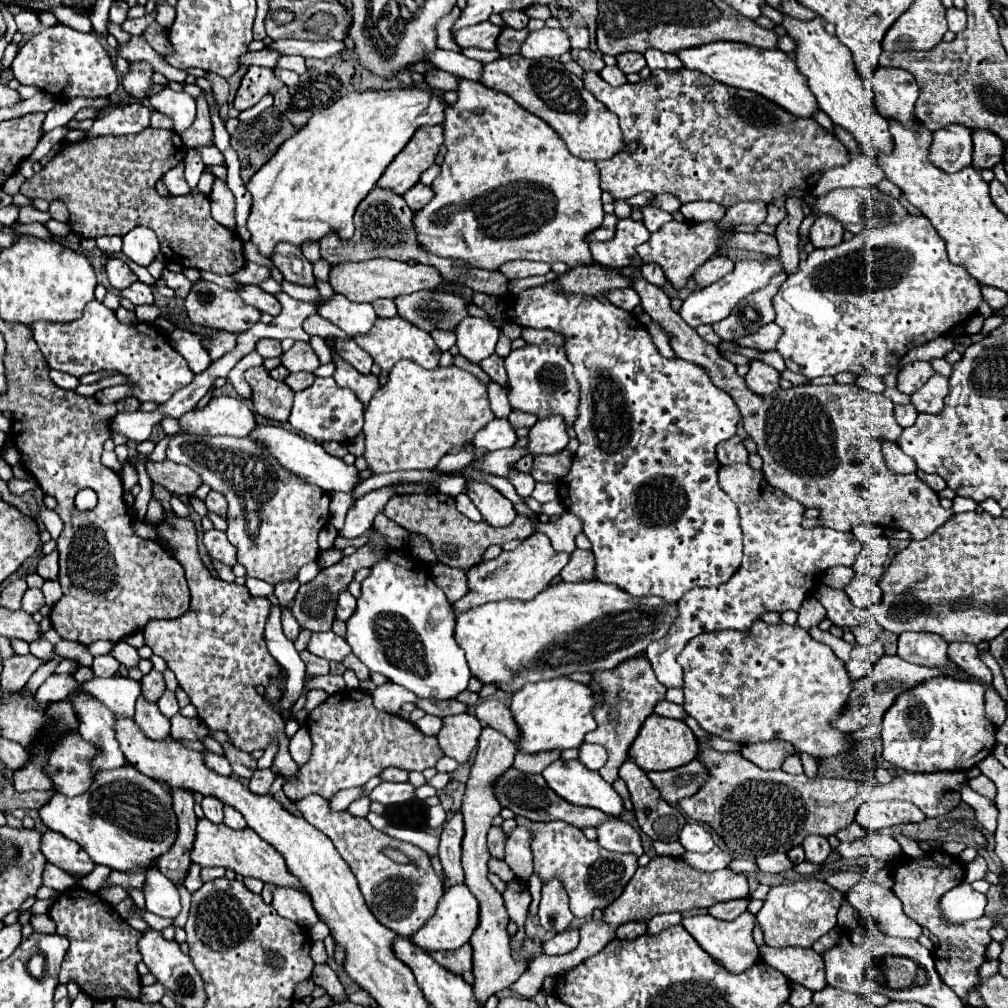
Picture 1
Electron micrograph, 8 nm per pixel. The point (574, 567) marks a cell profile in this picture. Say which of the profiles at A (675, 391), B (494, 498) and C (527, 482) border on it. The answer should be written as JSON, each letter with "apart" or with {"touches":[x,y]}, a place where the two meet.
{"A":{"touches":[594,563]},"B":"apart","C":"apart"}

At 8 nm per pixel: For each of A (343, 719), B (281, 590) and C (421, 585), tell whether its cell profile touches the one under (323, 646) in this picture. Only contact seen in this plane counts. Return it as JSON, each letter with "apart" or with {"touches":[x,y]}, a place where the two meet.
{"A":"apart","B":"apart","C":{"touches":[348,644]}}

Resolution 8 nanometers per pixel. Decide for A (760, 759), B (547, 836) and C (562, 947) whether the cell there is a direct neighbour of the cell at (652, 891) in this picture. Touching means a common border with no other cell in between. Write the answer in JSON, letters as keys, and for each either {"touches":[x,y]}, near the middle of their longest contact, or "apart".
{"A":"apart","B":{"touches":[622,890]},"C":{"touches":[566,952]}}

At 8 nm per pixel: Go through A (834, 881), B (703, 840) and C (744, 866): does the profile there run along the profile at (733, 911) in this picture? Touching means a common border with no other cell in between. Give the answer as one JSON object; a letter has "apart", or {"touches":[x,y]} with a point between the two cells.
{"A":"apart","B":"apart","C":"apart"}

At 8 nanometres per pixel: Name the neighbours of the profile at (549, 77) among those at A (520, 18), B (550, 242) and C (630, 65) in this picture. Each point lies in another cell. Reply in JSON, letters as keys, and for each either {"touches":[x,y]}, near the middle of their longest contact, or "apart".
{"A":"apart","B":{"touches":[539,118]},"C":"apart"}

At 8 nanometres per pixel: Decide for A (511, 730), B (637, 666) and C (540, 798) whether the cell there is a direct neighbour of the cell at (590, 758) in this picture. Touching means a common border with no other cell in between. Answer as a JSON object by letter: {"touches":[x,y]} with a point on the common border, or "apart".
{"A":"apart","B":{"touches":[604,747]},"C":"apart"}

